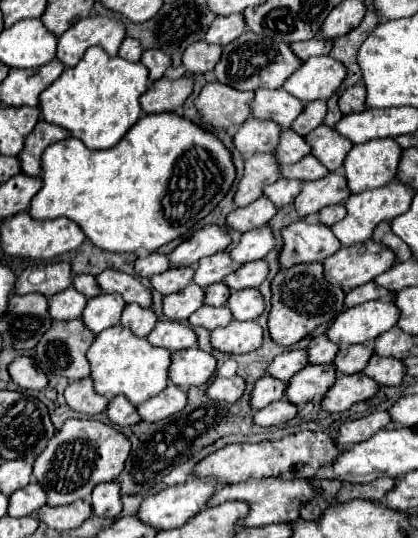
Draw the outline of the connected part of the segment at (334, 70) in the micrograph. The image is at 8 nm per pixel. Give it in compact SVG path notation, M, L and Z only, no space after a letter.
M314 56L306 60L286 82L284 90L308 104L310 100L328 100L344 82L348 70L330 56Z

